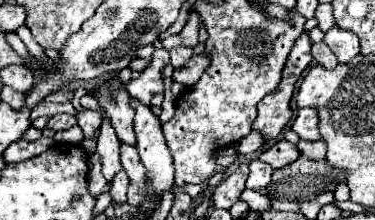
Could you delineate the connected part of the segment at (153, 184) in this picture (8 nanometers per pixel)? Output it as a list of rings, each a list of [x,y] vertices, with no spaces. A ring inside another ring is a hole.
[[[131,98],[131,108],[135,110],[135,134],[137,134],[137,150],[141,156],[141,164],[147,170],[147,196],[161,204],[161,196],[173,186],[173,158],[167,148],[161,120],[151,112],[149,106]]]

